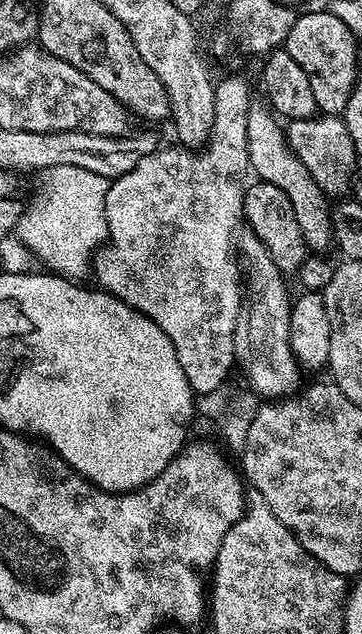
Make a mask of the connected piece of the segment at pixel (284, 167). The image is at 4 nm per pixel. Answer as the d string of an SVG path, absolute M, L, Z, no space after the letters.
M254 107L246 123L246 147L251 172L257 173L255 176L259 180L274 183L274 187L282 187L282 191L286 191L286 196L290 198L290 203L294 206L294 216L298 218L298 227L302 227L302 239L313 254L323 254L324 248L327 245L331 246L334 241L329 198L322 191L322 187L314 183L314 175L306 171L302 159L294 155L288 142L285 126L278 120L277 114L267 108L264 109Z

